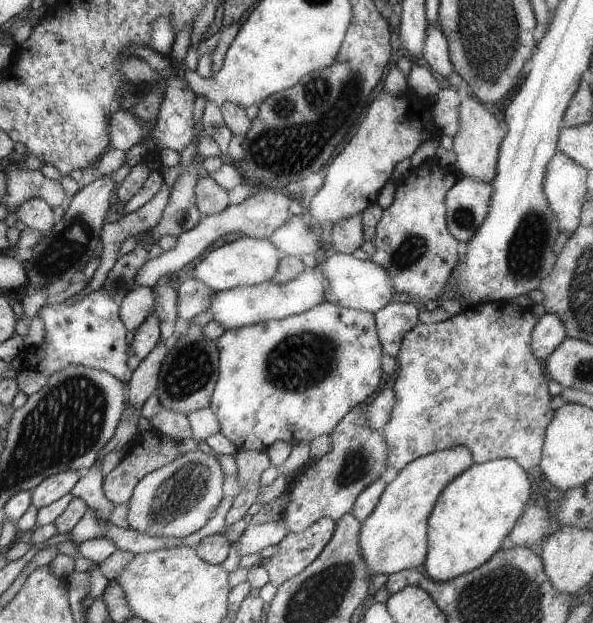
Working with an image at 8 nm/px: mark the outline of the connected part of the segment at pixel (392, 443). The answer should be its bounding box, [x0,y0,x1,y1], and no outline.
[381,302,555,474]

